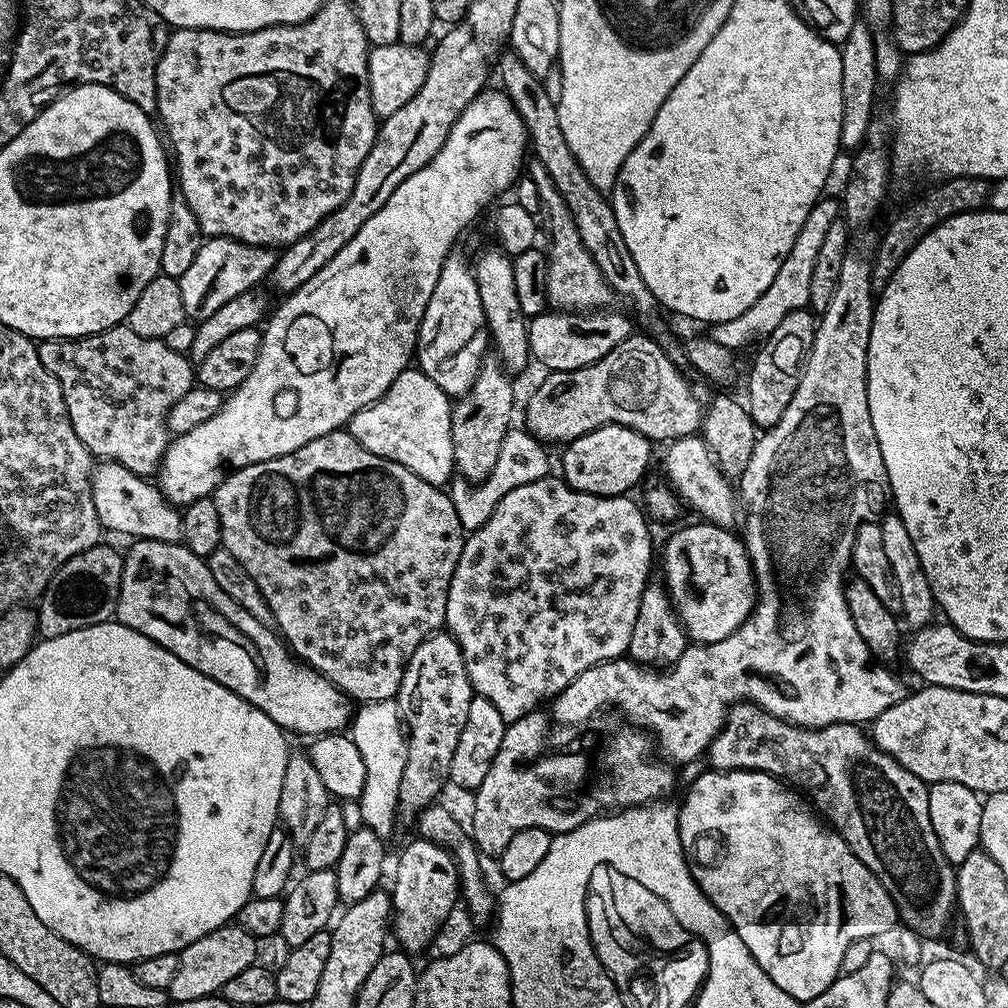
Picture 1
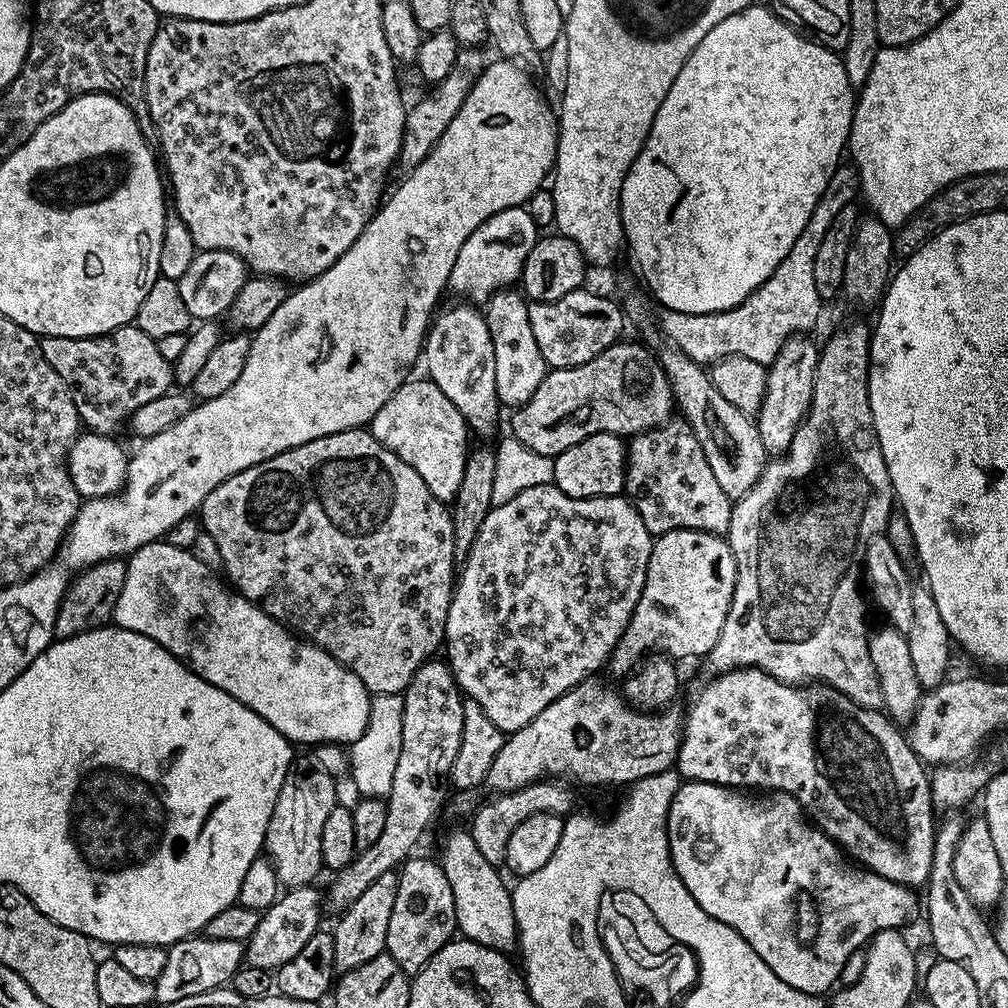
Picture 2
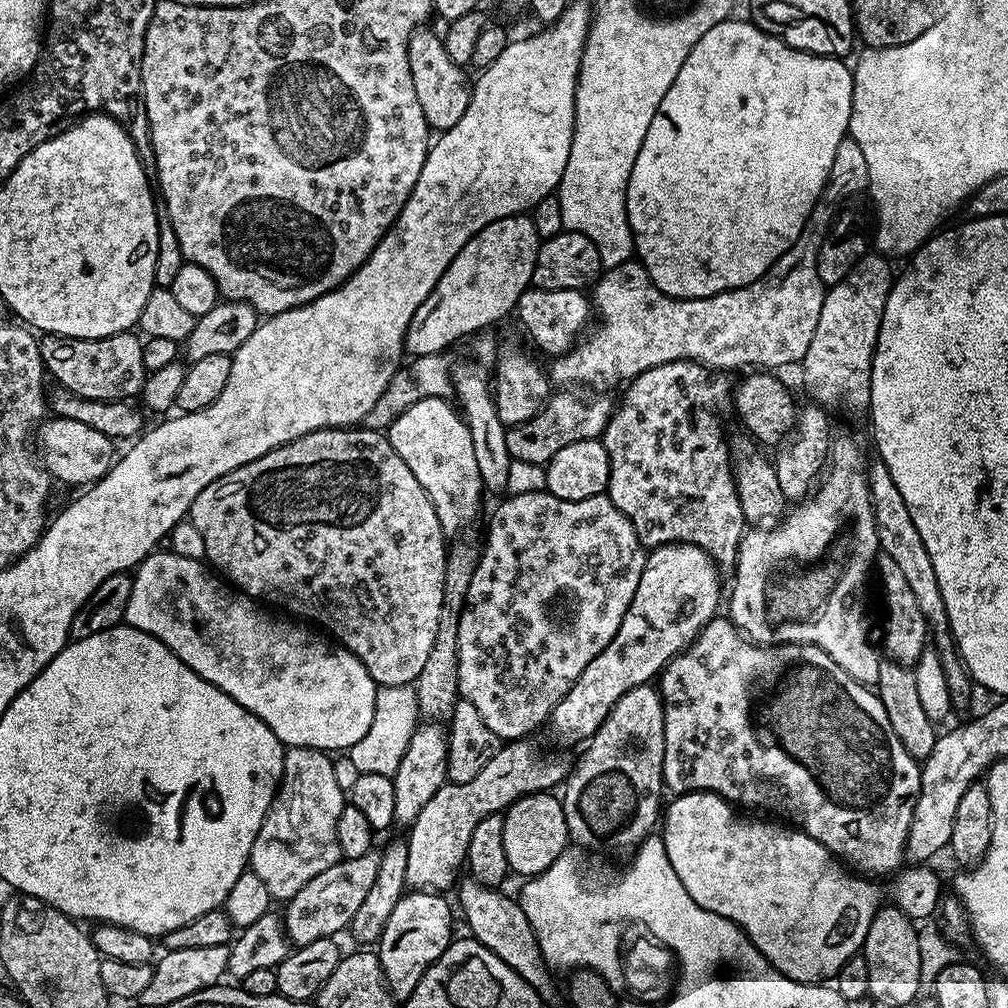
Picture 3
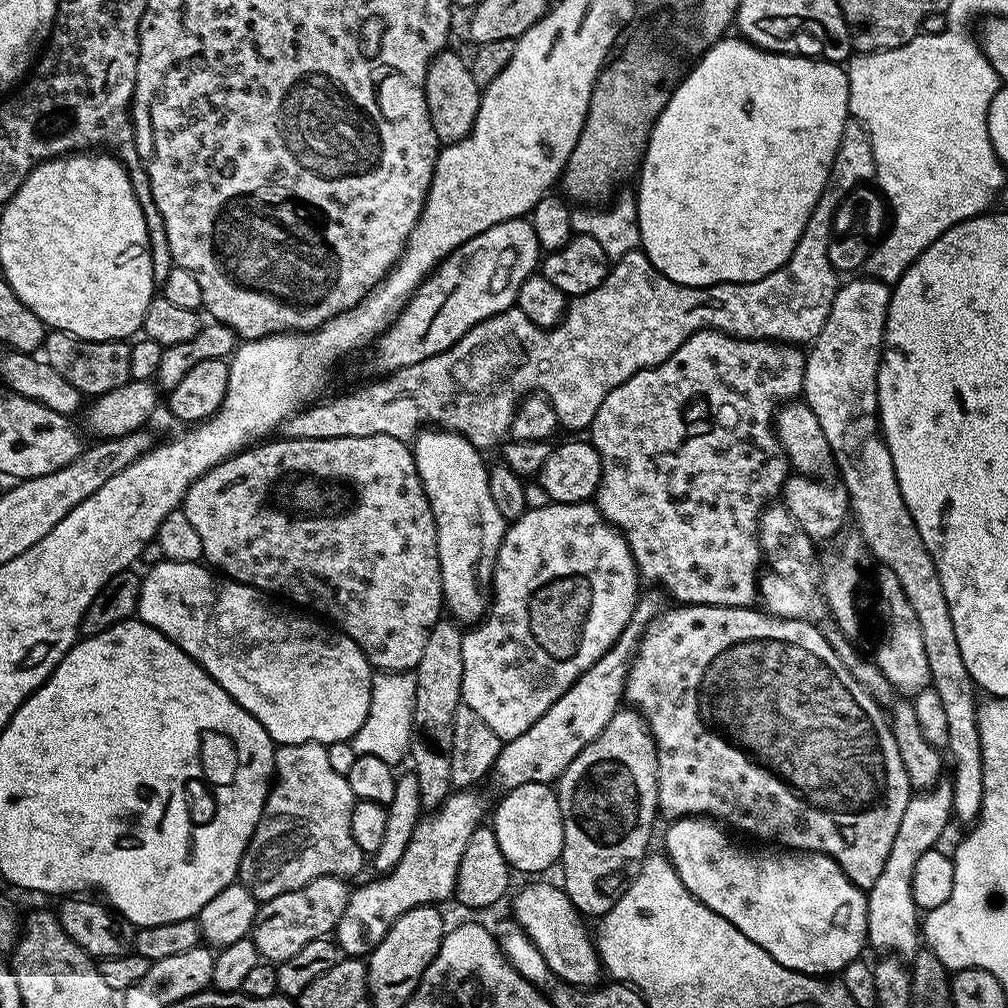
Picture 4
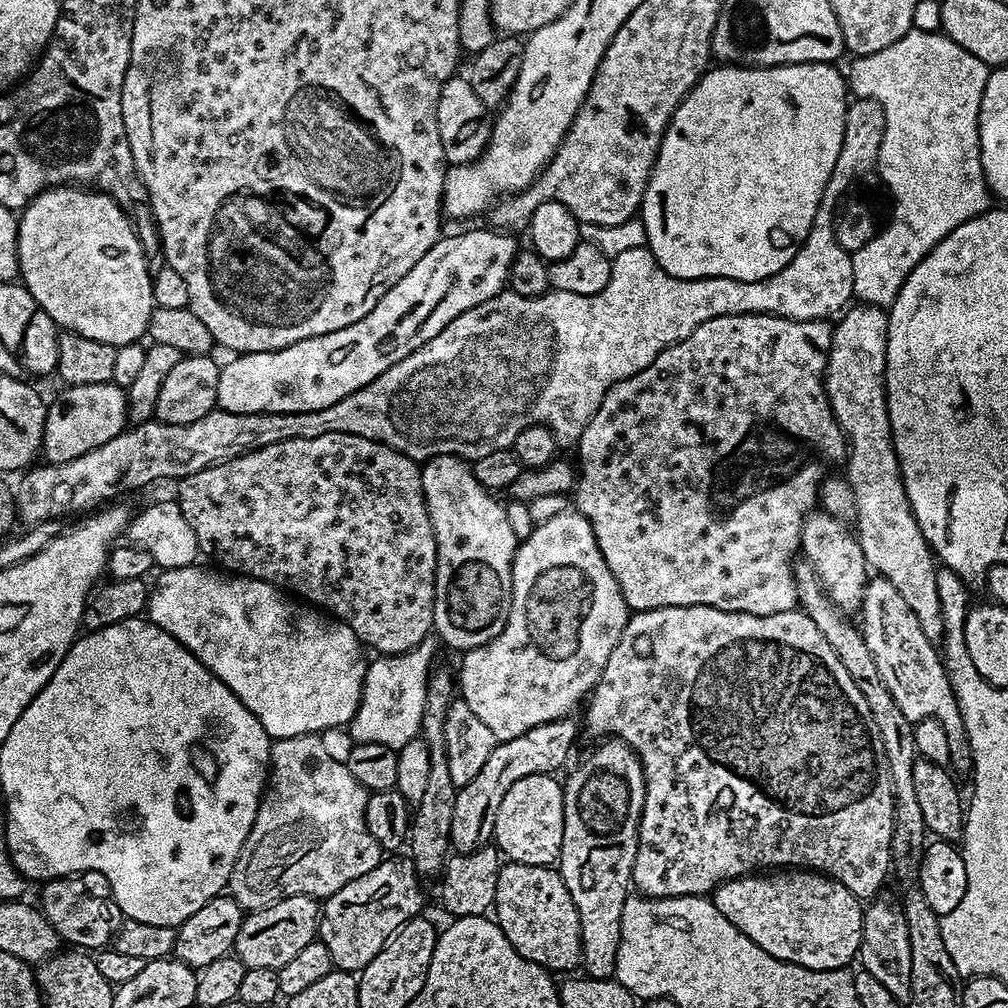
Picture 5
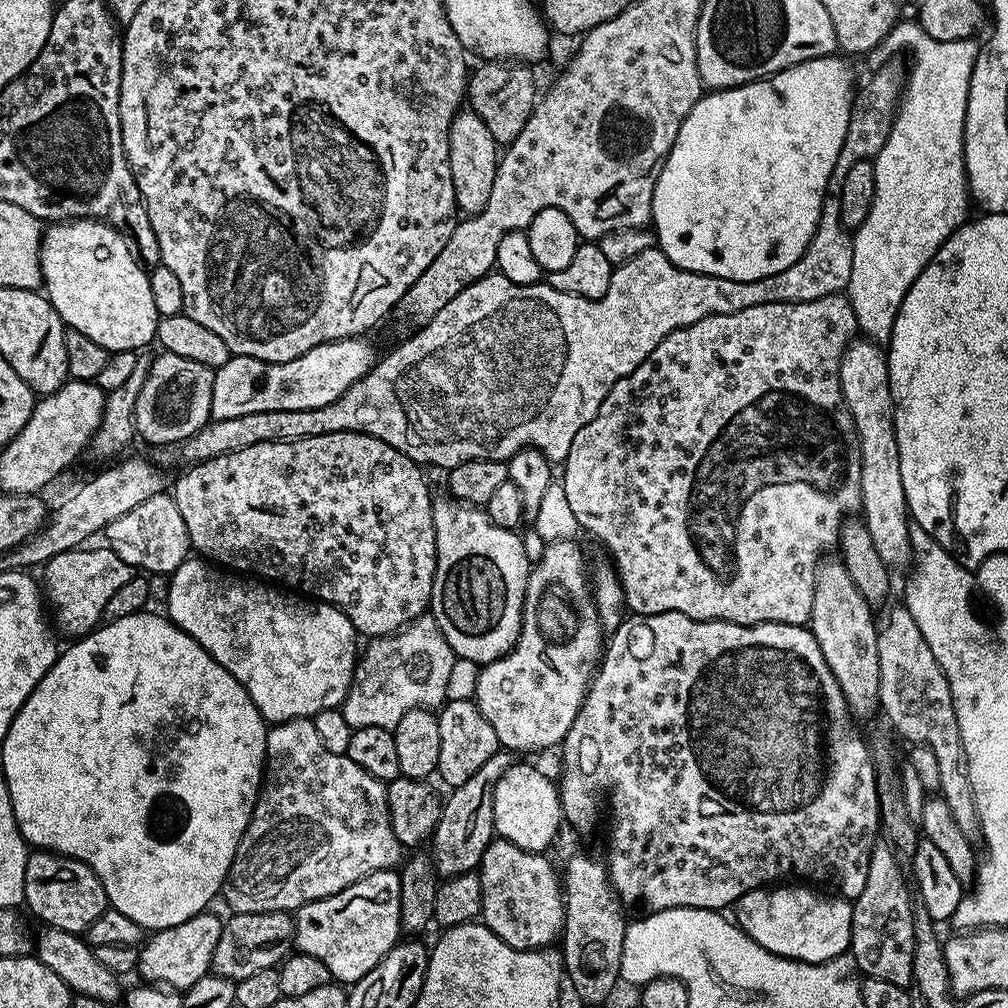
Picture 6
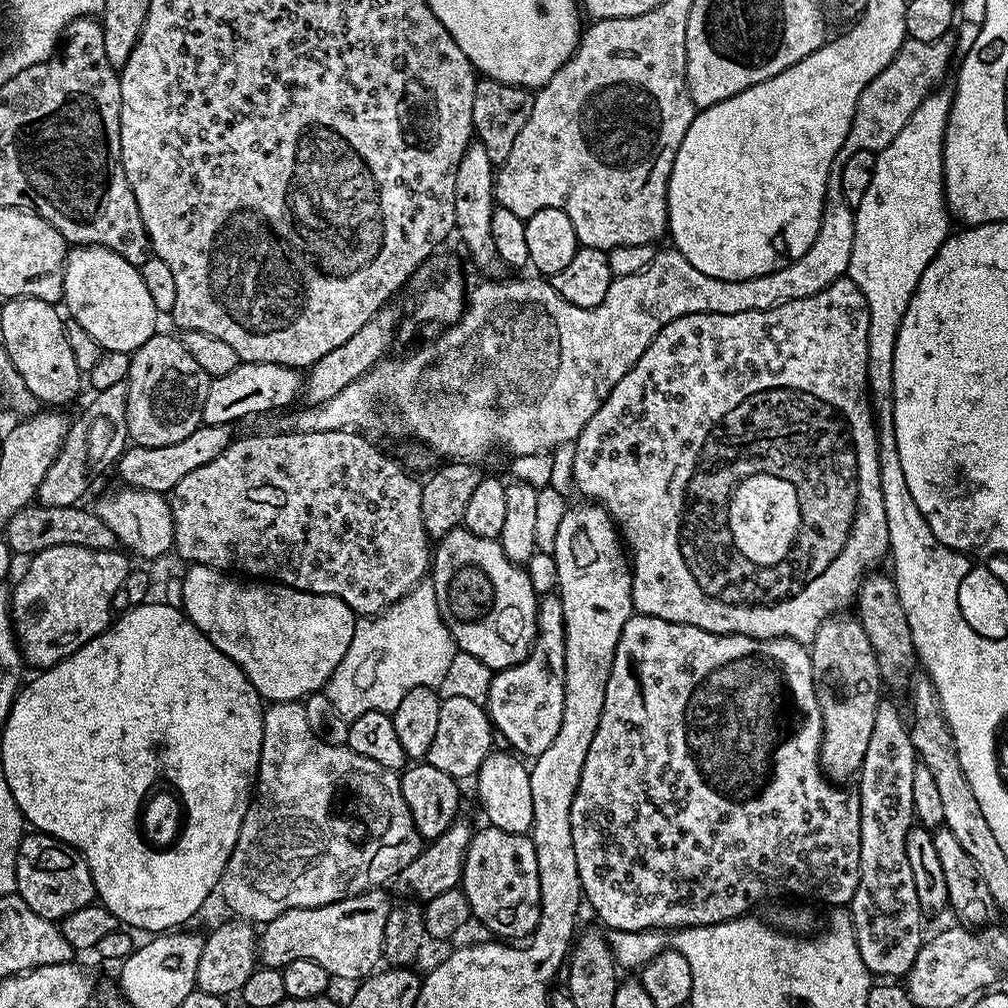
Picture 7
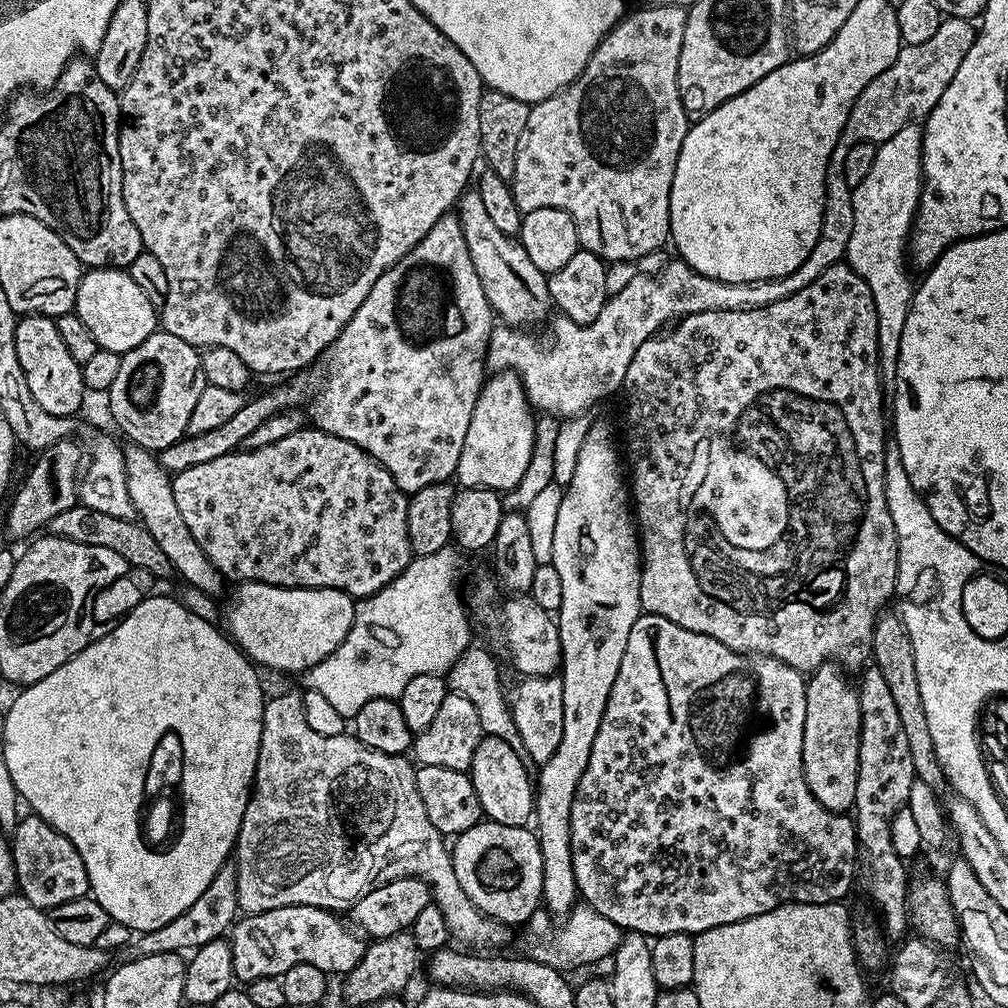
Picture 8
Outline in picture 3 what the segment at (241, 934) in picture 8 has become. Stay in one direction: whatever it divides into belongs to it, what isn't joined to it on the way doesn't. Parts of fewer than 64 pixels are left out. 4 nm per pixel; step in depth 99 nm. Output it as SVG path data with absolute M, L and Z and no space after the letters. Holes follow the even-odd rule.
M527 739L501 743L494 758L490 758L490 762L486 762L484 769L472 781L461 784L445 782L438 790L438 794L434 794L434 798L430 798L430 802L426 802L426 806L422 806L422 814L418 814L418 818L406 833L408 841L406 885L409 889L417 892L447 893L447 888L452 883L452 887L457 883L458 877L461 875L461 873L459 874L460 868L462 872L465 867L470 837L474 834L474 826L478 826L478 822L482 822L482 818L503 813L518 798L529 796L535 792L547 792L555 789L555 784L556 787L563 785L564 781L568 779L570 760L568 764L568 760L564 756L542 756L534 745L528 743L530 742Z

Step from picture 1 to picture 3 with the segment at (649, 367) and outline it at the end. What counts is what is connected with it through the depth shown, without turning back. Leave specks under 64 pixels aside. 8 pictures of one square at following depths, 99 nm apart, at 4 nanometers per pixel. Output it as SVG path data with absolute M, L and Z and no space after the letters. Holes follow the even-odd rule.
M584 390L556 391L544 401L543 408L533 420L513 424L508 428L506 450L510 450L513 460L547 465L548 460L554 458L558 450L562 450L562 446L570 446L570 442L603 437L604 427L612 417L614 407L614 400L608 397L611 395L600 390L593 391L591 394Z

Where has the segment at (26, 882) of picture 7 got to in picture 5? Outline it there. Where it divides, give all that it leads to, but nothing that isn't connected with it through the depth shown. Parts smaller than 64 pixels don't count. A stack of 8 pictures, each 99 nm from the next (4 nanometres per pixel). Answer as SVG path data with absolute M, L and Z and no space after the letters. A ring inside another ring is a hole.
M60 876L57 880L49 880L40 892L38 907L44 917L54 926L65 945L75 946L80 950L100 950L111 945L112 937L118 927L118 909L111 899L103 900L100 896L88 892L83 879L76 876Z

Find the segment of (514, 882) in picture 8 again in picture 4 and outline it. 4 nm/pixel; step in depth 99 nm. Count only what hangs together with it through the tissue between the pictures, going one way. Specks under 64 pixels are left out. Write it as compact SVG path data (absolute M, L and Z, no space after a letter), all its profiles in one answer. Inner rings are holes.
M528 884L516 897L513 895L511 919L538 946L538 954L546 958L550 970L558 974L560 980L581 986L592 986L602 976L602 965L596 954L593 937L584 929L585 917L570 902L563 887L556 884Z

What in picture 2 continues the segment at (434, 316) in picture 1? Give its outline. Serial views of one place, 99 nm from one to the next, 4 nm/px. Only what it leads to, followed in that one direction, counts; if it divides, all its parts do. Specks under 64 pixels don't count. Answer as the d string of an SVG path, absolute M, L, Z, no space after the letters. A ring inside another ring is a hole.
M457 303L457 308L452 308L449 312L441 311L433 319L428 334L424 338L422 349L422 364L428 367L427 379L458 406L458 414L464 416L464 422L473 433L485 432L492 436L496 432L496 415L502 411L501 405L496 398L496 387L494 386L494 342L490 338L490 330L484 321L483 311L469 306L467 303Z

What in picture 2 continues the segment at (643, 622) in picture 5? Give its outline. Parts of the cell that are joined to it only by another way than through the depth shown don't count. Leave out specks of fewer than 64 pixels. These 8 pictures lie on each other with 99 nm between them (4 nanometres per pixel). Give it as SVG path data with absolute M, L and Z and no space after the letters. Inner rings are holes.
M733 668L713 677L713 680L689 702L688 713L685 711L682 716L680 749L676 755L674 768L685 781L710 782L737 790L771 790L790 794L800 803L801 808L810 817L811 823L815 824L821 832L825 832L831 840L836 841L853 861L859 862L867 871L878 874L890 882L905 884L907 888L913 890L919 889L919 884L920 887L927 885L928 875L932 870L937 827L934 820L932 822L934 809L930 776L924 761L918 759L909 746L905 733L893 724L883 711L858 706L849 696L843 696L837 688L829 688L823 682L812 682L807 686L783 684L761 668Z

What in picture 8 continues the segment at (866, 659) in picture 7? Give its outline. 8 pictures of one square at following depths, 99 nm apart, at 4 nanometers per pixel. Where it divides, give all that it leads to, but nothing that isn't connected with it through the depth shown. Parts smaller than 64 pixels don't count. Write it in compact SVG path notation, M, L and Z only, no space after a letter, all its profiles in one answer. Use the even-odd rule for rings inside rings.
M835 662L820 665L807 677L806 722L802 730L802 766L806 786L814 798L831 812L847 813L856 803L858 750L860 749L860 693L844 677L845 669Z

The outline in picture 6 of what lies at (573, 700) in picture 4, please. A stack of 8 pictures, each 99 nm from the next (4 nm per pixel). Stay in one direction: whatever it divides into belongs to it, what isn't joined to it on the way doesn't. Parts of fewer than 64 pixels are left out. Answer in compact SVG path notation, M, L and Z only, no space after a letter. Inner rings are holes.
M507 750L495 752L478 774L466 778L462 786L451 789L443 801L440 809L440 817L430 837L430 855L432 864L436 867L436 875L440 878L476 872L482 862L482 854L486 852L486 846L494 839L494 806L492 795L494 786L502 774L514 762L513 753Z

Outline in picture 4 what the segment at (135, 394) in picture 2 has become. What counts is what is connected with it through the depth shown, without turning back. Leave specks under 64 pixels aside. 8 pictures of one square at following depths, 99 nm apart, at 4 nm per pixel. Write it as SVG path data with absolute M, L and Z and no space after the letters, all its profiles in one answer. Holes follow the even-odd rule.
M52 330L44 337L42 356L66 382L70 382L70 386L78 386L88 398L117 390L130 379L130 347L122 340L87 340L69 332Z

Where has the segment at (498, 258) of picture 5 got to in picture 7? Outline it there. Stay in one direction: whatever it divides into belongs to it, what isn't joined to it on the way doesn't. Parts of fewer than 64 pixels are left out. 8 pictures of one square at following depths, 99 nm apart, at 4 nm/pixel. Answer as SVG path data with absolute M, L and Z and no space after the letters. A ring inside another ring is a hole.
M241 362L230 374L215 377L206 390L206 402L202 402L202 421L206 424L235 425L236 420L268 412L271 408L284 408L302 392L302 376L295 368L283 368L281 364L249 364Z

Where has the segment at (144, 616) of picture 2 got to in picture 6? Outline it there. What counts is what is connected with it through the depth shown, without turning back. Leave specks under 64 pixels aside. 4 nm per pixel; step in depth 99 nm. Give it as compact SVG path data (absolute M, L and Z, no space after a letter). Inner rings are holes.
M200 558L184 560L182 566L178 566L178 570L170 573L167 580L168 609L166 609L166 615L168 619L186 634L190 634L190 638L194 638L194 642L201 644L218 663L226 666L226 670L230 670L230 674L234 674L234 678L238 678L238 682L246 690L246 694L250 694L254 706L258 706L260 715L264 717L265 721L281 724L287 720L303 720L318 715L322 710L340 708L343 705L349 686L352 684L352 676L356 673L356 661L358 659L358 647L356 648L358 633L343 610L334 607L332 604L325 604L322 600L293 594L283 587L273 586L271 583L261 582L256 578L237 578L235 575L229 574L227 571L221 570Z

